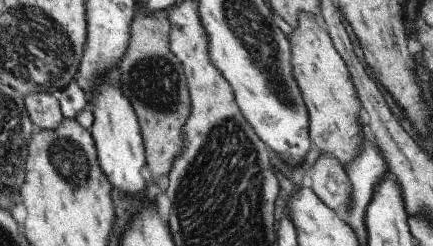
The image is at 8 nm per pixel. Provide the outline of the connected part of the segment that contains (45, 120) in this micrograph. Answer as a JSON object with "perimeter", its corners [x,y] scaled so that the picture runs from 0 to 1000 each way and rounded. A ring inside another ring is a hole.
{"perimeter":[[[72,378],[55,394],[55,423],[83,524],[122,533],[148,484],[136,407],[120,378]]]}

